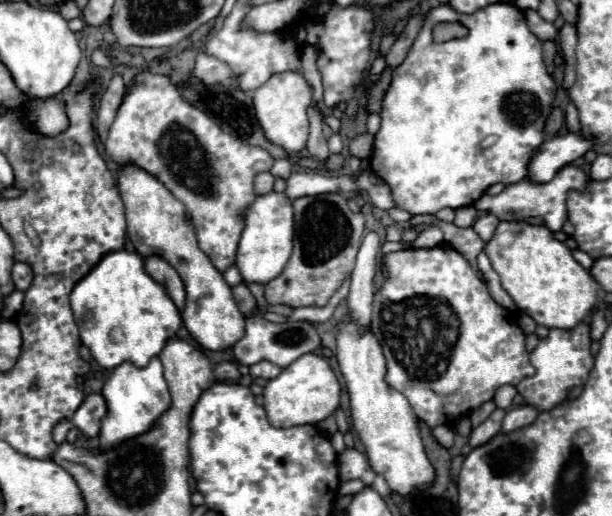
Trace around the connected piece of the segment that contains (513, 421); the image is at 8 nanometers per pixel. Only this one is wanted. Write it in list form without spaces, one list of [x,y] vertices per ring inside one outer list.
[[[524,404],[524,406],[516,406],[516,408],[510,408],[504,416],[504,422],[502,422],[502,432],[512,432],[514,428],[522,428],[522,426],[528,426],[536,420],[538,416],[538,410],[530,404]]]

